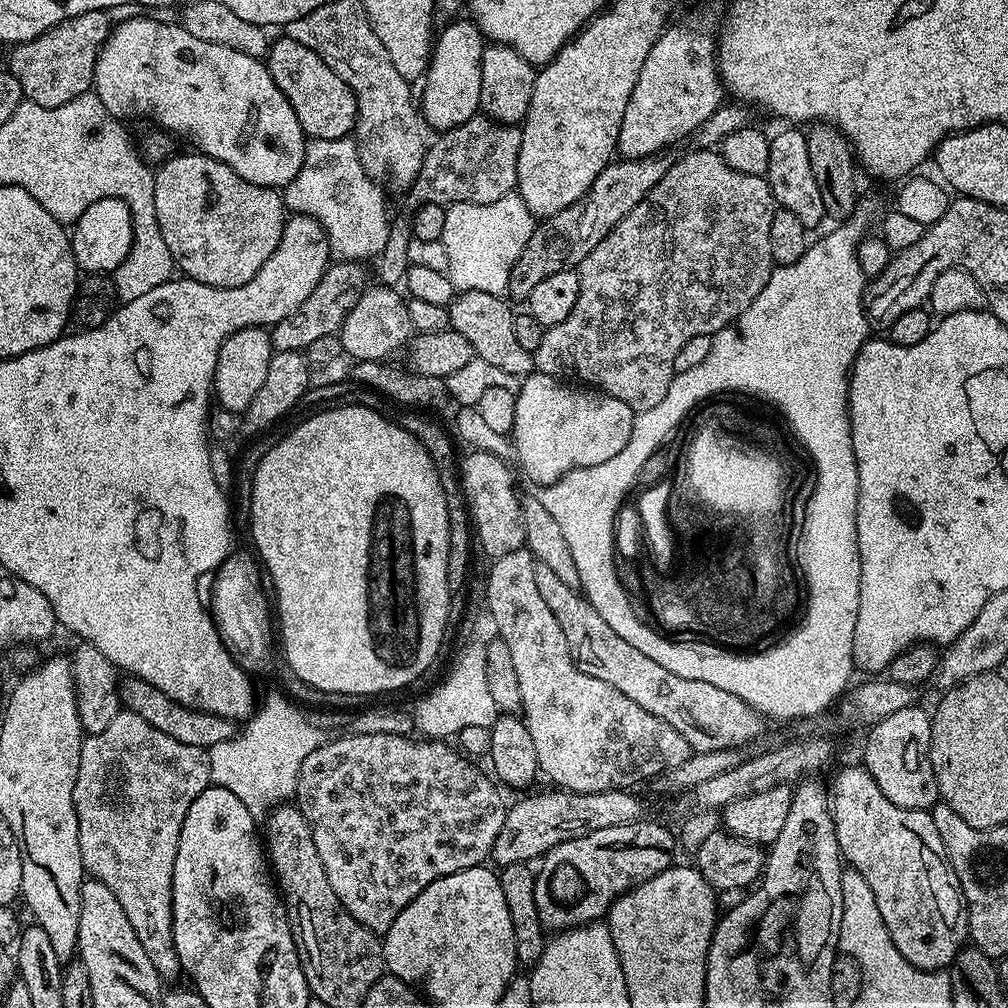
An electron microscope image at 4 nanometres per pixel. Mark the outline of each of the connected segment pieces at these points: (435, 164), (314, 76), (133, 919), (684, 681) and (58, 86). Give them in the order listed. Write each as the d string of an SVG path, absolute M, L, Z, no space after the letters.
M486 115L471 116L462 126L441 131L440 136L431 141L428 153L422 162L422 170L418 170L418 178L407 189L404 200L406 217L412 218L424 204L436 203L449 206L454 203L485 204L498 202L498 198L511 196L516 192L518 178L518 154L520 153L520 128L515 124L499 124Z
M286 34L281 35L281 40L271 41L266 63L278 90L282 90L282 94L286 94L286 102L294 106L294 114L298 114L305 137L337 140L353 135L356 127L356 95L318 54L314 54L314 50L310 50L310 46Z
M127 710L120 711L114 718L114 722L110 722L110 726L106 726L106 730L102 730L102 734L85 735L84 744L80 747L78 774L74 782L74 806L78 814L78 842L82 850L84 871L91 879L100 880L106 886L110 886L110 890L114 892L114 898L118 898L118 902L122 902L122 910L126 910L126 918L130 918L130 926L134 926L134 934L138 934L138 942L142 942L142 950L146 950L146 954L150 954L150 962L154 962L154 970L158 970L161 981L164 982L174 979L176 975L179 977L182 972L180 959L172 945L172 874L182 822L186 818L194 798L198 798L198 794L205 792L209 786L210 760L205 749L198 746L186 746L186 742L178 742L174 738L162 734L162 730L154 730L154 726L150 726L150 722L138 718L138 714Z
M537 563L534 579L538 582L538 590L550 606L558 626L562 626L562 634L566 637L566 646L570 646L570 654L578 666L590 678L598 678L614 686L614 690L622 690L626 698L638 702L642 710L650 710L654 718L674 726L682 738L697 753L726 750L727 748L743 749L743 744L751 742L755 736L764 732L765 717L760 715L754 706L742 702L738 694L730 694L719 686L710 686L710 682L694 682L694 678L678 678L678 674L670 674L654 658L646 658L642 650L630 646L624 641L587 598L583 591L573 585L562 582L550 566Z
M107 11L72 16L66 22L38 34L38 38L11 49L12 57L6 68L14 78L18 78L27 103L47 108L62 106L93 87L96 59L114 27L114 20L108 16L111 15Z

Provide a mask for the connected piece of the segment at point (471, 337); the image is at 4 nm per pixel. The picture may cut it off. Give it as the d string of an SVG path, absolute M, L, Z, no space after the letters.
M482 290L461 291L447 305L448 323L451 331L462 334L470 342L473 353L480 356L492 368L505 372L508 376L523 378L533 371L533 353L522 350L522 345L514 335L514 312L508 309L509 301L504 296L486 294Z

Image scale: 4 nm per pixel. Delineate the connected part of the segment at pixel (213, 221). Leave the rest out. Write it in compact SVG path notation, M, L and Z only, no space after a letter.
M173 154L155 169L154 210L158 214L160 233L162 234L162 238L166 238L166 246L172 255L173 265L175 265L179 271L181 268L181 270L184 271L181 273L183 273L187 279L197 280L206 286L214 286L215 288L242 286L246 282L250 282L250 278L254 278L254 274L258 274L258 270L262 270L262 262L266 262L266 258L270 258L270 254L274 254L274 250L280 245L280 239L284 233L284 221L286 219L283 195L281 195L277 189L267 188L266 186L254 186L254 182L246 182L246 178L234 174L234 170L230 170L230 166L226 166L214 158L203 154L191 155L192 156L179 156L179 154Z

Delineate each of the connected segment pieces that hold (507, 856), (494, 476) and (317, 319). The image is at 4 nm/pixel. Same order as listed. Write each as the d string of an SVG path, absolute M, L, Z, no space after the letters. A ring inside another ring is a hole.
M626 788L601 792L551 791L520 800L505 811L502 830L498 830L498 838L494 838L492 847L490 860L493 865L509 868L512 864L528 864L532 859L543 857L554 846L570 842L570 838L582 838L610 826L626 826L645 815L639 798L631 796L633 793Z
M475 450L467 453L469 456L463 457L459 465L460 478L464 489L464 499L468 505L471 523L474 525L474 536L480 539L480 548L488 555L488 558L495 558L502 554L510 554L514 550L525 547L524 539L524 519L520 502L521 493L516 493L516 480L512 477L512 472L508 469L509 461L502 456L495 456L493 452L477 452Z
M340 260L329 263L327 270L322 274L318 286L294 310L294 314L286 314L282 322L271 325L270 335L272 337L272 347L276 352L299 352L303 353L305 348L310 346L317 338L335 336L344 324L346 314L354 310L358 298L362 298L365 288L369 287L368 272L363 263L358 260Z

